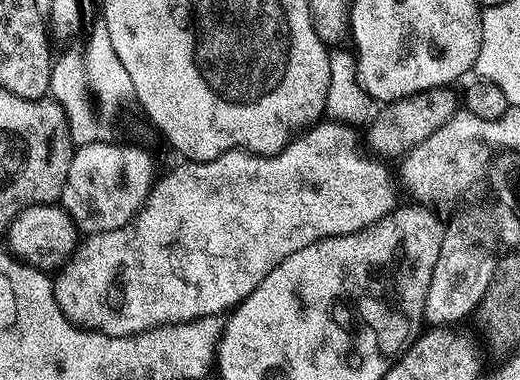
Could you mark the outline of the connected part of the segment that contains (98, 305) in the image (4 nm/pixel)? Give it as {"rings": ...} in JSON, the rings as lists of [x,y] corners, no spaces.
{"rings":[[[316,122],[306,130],[300,131],[276,156],[257,156],[254,152],[236,150],[221,154],[212,160],[179,162],[183,164],[177,165],[172,172],[165,173],[163,177],[160,175],[152,183],[146,204],[140,208],[133,219],[125,222],[125,226],[121,226],[117,230],[90,233],[76,247],[71,259],[58,269],[53,283],[57,304],[61,306],[63,313],[79,327],[92,332],[100,332],[106,336],[136,336],[142,332],[160,328],[162,324],[184,324],[197,318],[218,316],[234,309],[235,305],[240,304],[245,298],[249,298],[249,294],[253,294],[253,290],[257,290],[259,283],[274,268],[281,266],[281,262],[285,262],[285,258],[289,258],[289,254],[297,254],[297,250],[305,250],[305,246],[318,240],[353,234],[357,230],[376,224],[381,218],[394,212],[397,207],[397,201],[395,201],[397,180],[396,177],[395,180],[391,177],[390,170],[383,165],[386,163],[364,147],[361,143],[360,133],[358,136],[355,133],[358,131],[352,125],[338,122],[323,123]]]}

